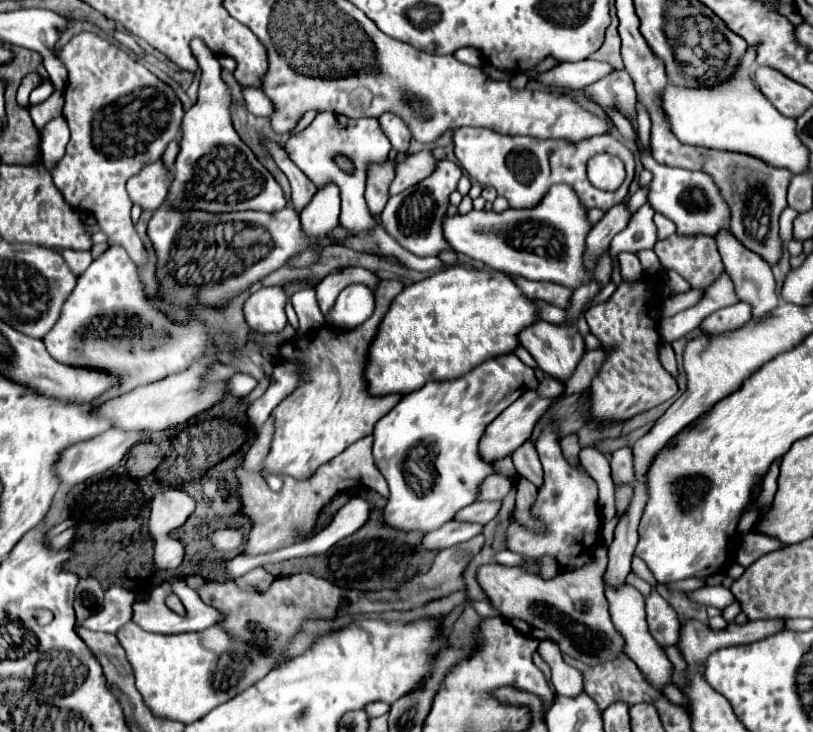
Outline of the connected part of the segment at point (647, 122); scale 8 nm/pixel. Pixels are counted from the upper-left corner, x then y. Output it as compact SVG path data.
M639 100L636 103L636 110L639 138L642 144L645 144L645 149L650 150L650 129L652 125L650 116Z

